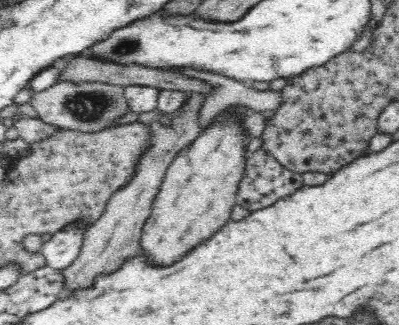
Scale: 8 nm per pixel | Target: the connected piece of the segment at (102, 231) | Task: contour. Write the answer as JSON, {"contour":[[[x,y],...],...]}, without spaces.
{"contour":[[[193,92],[187,94],[186,104],[179,111],[173,113],[174,118],[170,127],[164,127],[157,122],[150,123],[153,139],[149,141],[149,147],[140,157],[134,176],[125,187],[118,189],[111,196],[101,217],[86,228],[77,259],[61,271],[63,295],[69,295],[71,291],[81,289],[81,287],[91,287],[97,275],[117,271],[117,267],[125,265],[125,259],[133,257],[131,253],[139,253],[141,250],[142,227],[151,213],[151,205],[159,193],[167,168],[171,165],[177,152],[195,141],[202,132],[197,122],[197,113],[199,113],[205,97]]]}

